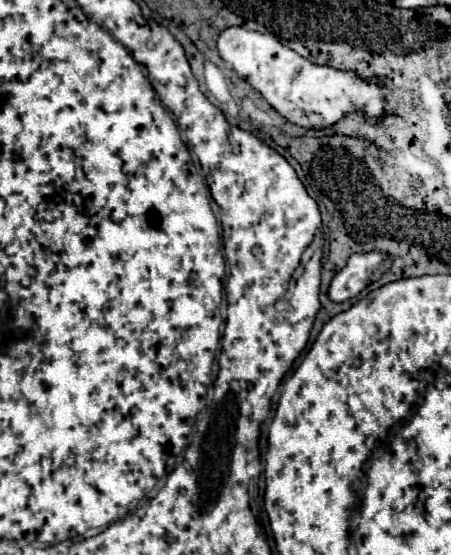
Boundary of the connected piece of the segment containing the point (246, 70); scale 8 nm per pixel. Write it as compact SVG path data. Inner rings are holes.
M243 27L225 29L217 39L217 49L223 61L229 63L235 73L243 77L253 89L257 89L277 113L281 113L291 123L307 129L329 127L355 109L377 119L383 115L385 97L391 93L377 81L369 83L355 77L355 73L335 71L331 67L315 67L295 51L283 47L271 35L249 31Z

